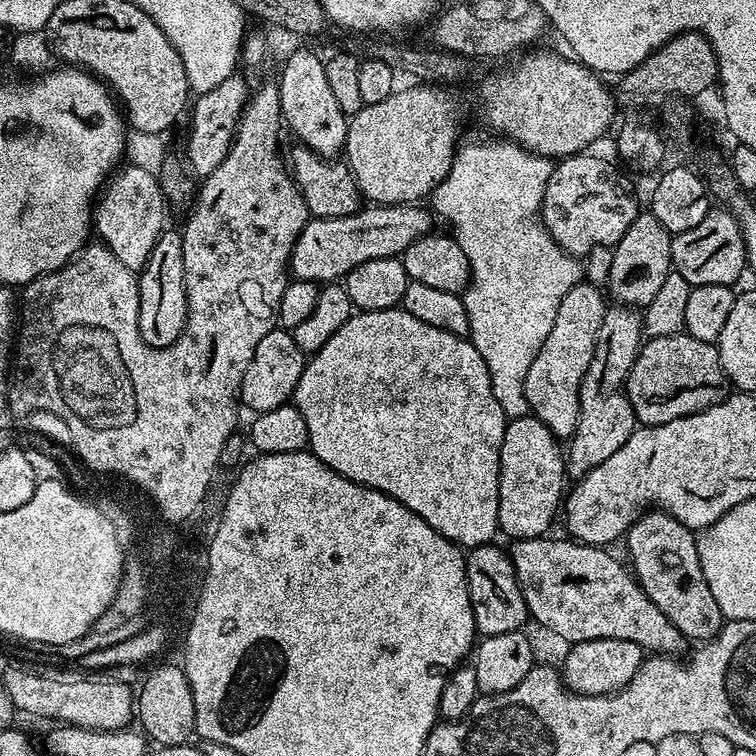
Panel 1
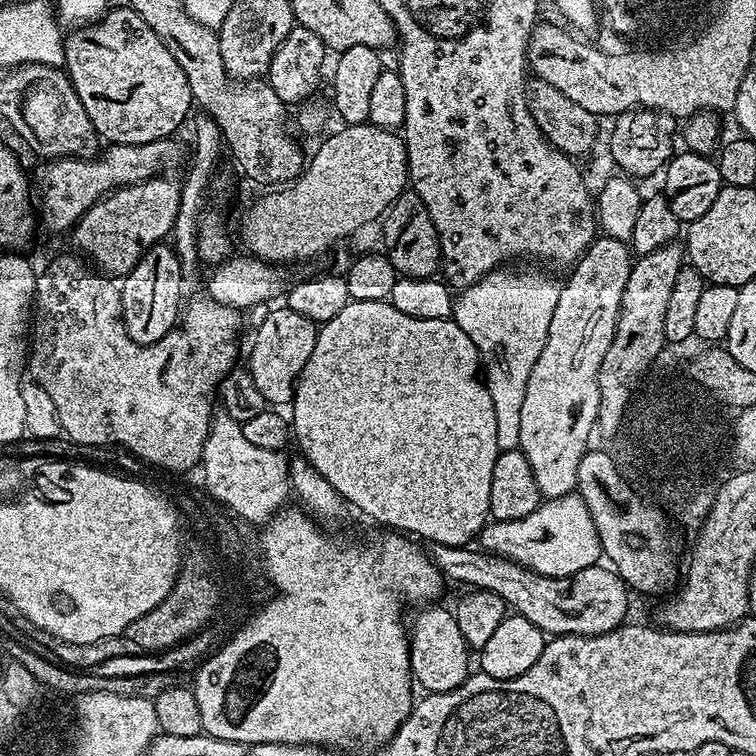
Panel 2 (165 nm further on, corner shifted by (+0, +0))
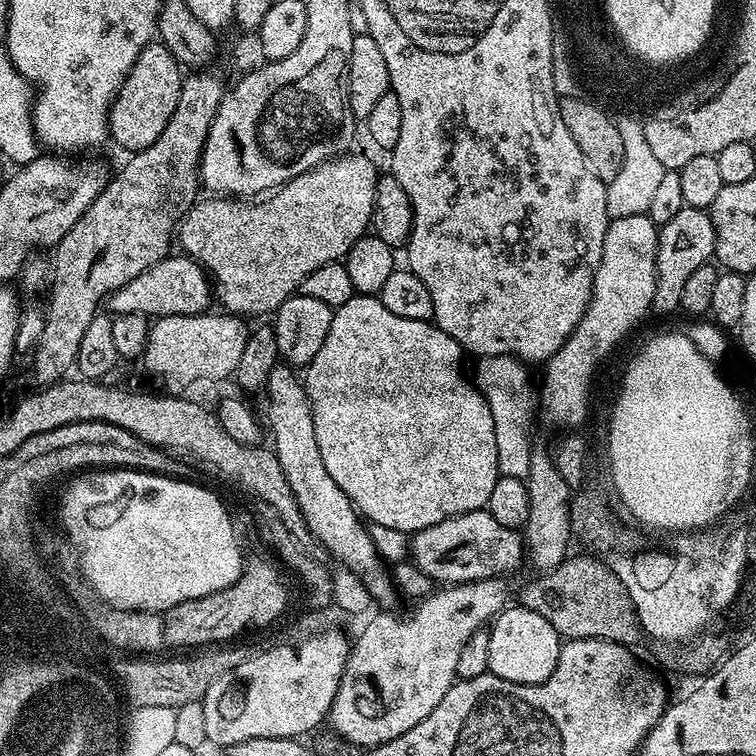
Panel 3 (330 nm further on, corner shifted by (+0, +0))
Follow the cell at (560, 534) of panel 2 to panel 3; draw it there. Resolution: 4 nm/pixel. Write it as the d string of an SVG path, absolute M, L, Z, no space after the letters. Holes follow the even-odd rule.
M481 510L479 512L467 512L461 516L454 516L451 520L443 520L438 522L434 526L426 526L426 530L415 533L410 540L410 560L411 563L417 564L423 571L430 577L433 582L439 582L444 586L451 586L453 584L469 584L475 580L495 580L497 578L507 577L507 572L512 572L520 564L520 559L525 559L526 556L526 544L522 539L521 533L514 528L507 528L502 526L502 522L498 522L493 518L488 511Z

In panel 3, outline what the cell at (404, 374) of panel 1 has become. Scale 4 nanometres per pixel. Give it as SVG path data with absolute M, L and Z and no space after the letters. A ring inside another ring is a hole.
M353 294L350 302L333 311L330 334L326 334L322 350L318 350L318 354L314 354L307 364L305 372L308 373L303 373L302 379L312 407L314 434L318 437L318 450L322 450L322 463L326 465L330 478L334 478L334 482L338 482L340 489L352 499L353 508L365 521L415 534L426 530L426 526L451 520L454 516L487 509L490 494L494 494L494 486L501 477L498 470L498 445L494 442L494 418L490 414L490 406L475 383L469 377L468 380L464 377L464 364L460 359L465 359L465 356L460 344L454 342L454 338L450 338L450 334L446 334L432 320L398 318L398 314L390 314L390 310L382 306L379 295Z

